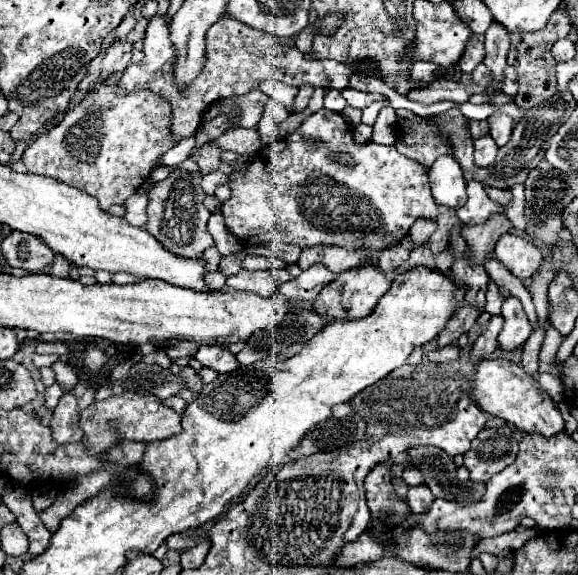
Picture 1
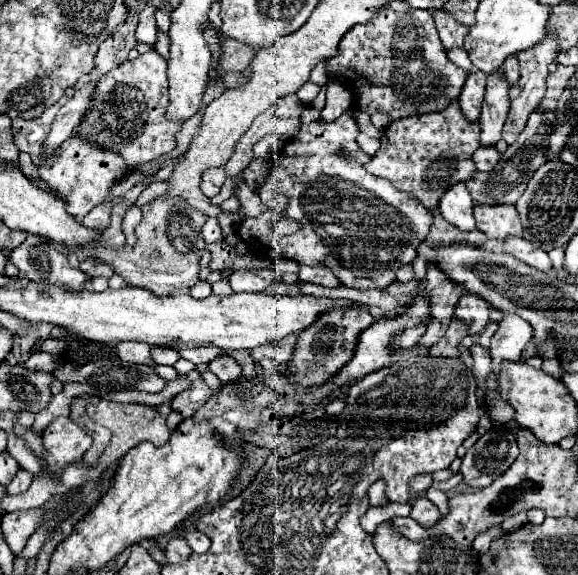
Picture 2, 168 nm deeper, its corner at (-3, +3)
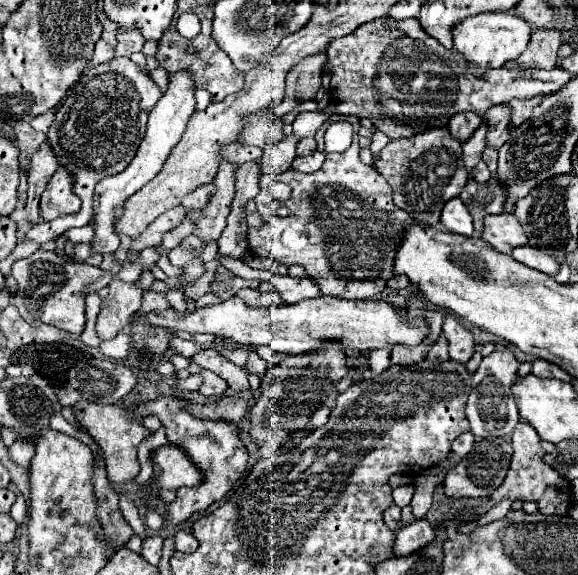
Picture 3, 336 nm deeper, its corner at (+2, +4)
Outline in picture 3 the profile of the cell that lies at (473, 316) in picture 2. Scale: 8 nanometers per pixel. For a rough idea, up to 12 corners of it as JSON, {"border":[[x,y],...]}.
{"border":[[446,315],[442,333],[452,361],[468,363],[474,353],[472,333]]}

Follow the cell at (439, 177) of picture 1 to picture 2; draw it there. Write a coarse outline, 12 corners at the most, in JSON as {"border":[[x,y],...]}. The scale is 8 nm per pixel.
{"border":[[465,184],[441,196],[439,210],[461,230],[475,228]]}

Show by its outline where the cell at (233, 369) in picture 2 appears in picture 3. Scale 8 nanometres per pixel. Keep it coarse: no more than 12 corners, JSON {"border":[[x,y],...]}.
{"border":[[202,371],[198,389],[204,397],[218,397],[228,389],[212,371]]}

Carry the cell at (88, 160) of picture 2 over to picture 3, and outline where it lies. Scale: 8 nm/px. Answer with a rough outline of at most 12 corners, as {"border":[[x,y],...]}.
{"border":[[60,165],[40,197],[44,221],[80,211]]}

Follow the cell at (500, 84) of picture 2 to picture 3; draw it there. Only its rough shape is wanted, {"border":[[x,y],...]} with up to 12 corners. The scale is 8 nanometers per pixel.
{"border":[[482,123],[462,147],[464,167],[472,179],[472,167],[482,159],[486,125]]}

